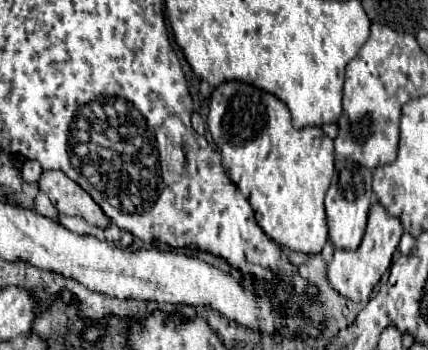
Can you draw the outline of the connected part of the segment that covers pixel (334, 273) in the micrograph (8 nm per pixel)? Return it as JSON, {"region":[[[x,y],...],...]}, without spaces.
{"region":[[[373,203],[369,209],[369,223],[361,245],[355,251],[337,249],[333,261],[329,263],[327,277],[333,289],[351,301],[367,301],[371,297],[373,287],[379,283],[381,275],[389,269],[401,235],[403,235],[401,221],[397,217],[391,217],[379,203]]]}

